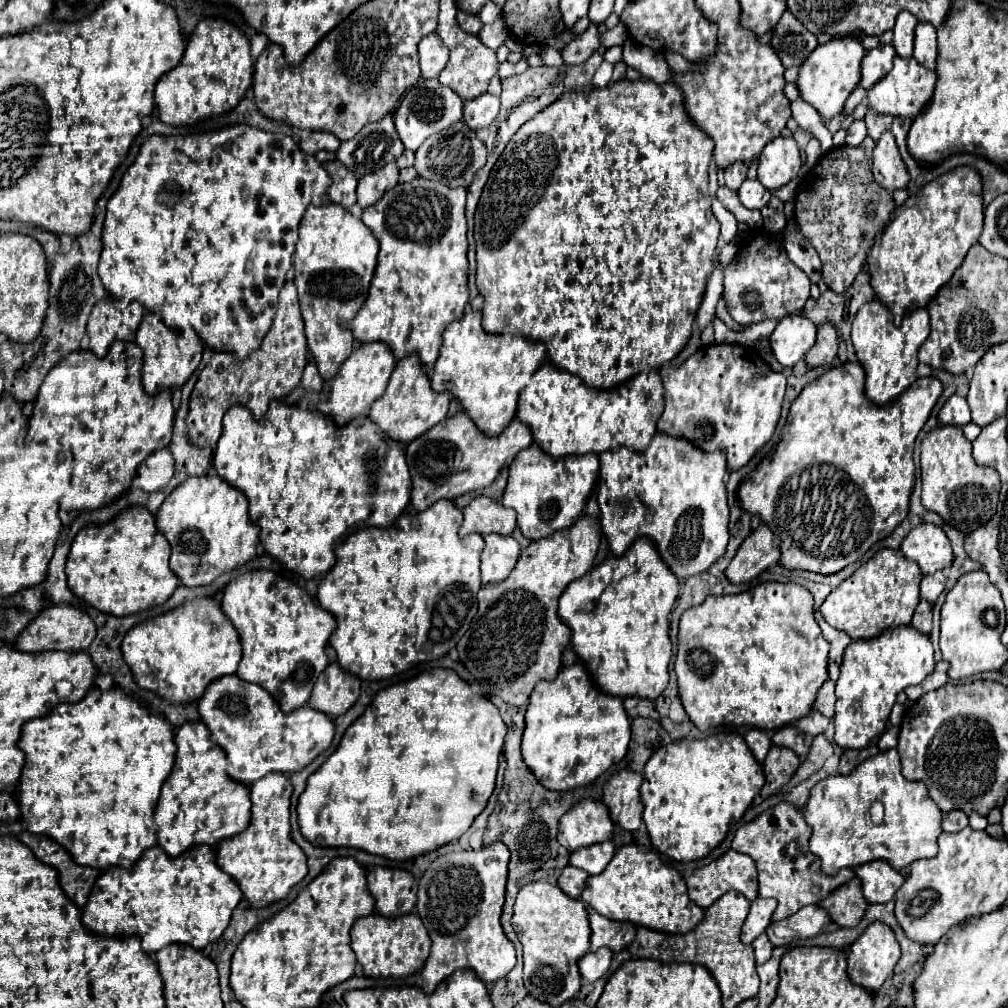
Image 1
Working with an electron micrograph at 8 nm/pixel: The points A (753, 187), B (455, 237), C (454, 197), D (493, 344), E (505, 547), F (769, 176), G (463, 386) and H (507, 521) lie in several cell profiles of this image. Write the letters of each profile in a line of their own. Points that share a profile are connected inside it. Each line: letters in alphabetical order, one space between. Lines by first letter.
A
B C
D G
E
F
H

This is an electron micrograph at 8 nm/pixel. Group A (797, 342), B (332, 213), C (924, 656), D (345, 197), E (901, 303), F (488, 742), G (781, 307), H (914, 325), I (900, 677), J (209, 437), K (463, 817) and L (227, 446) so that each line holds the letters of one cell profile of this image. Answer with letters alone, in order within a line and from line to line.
A
B
C I
D
E
F K
G
H
J
L

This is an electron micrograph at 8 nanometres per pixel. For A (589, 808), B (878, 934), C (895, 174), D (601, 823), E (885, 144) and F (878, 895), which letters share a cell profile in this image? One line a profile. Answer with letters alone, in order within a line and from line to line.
A D
B
C E
F

